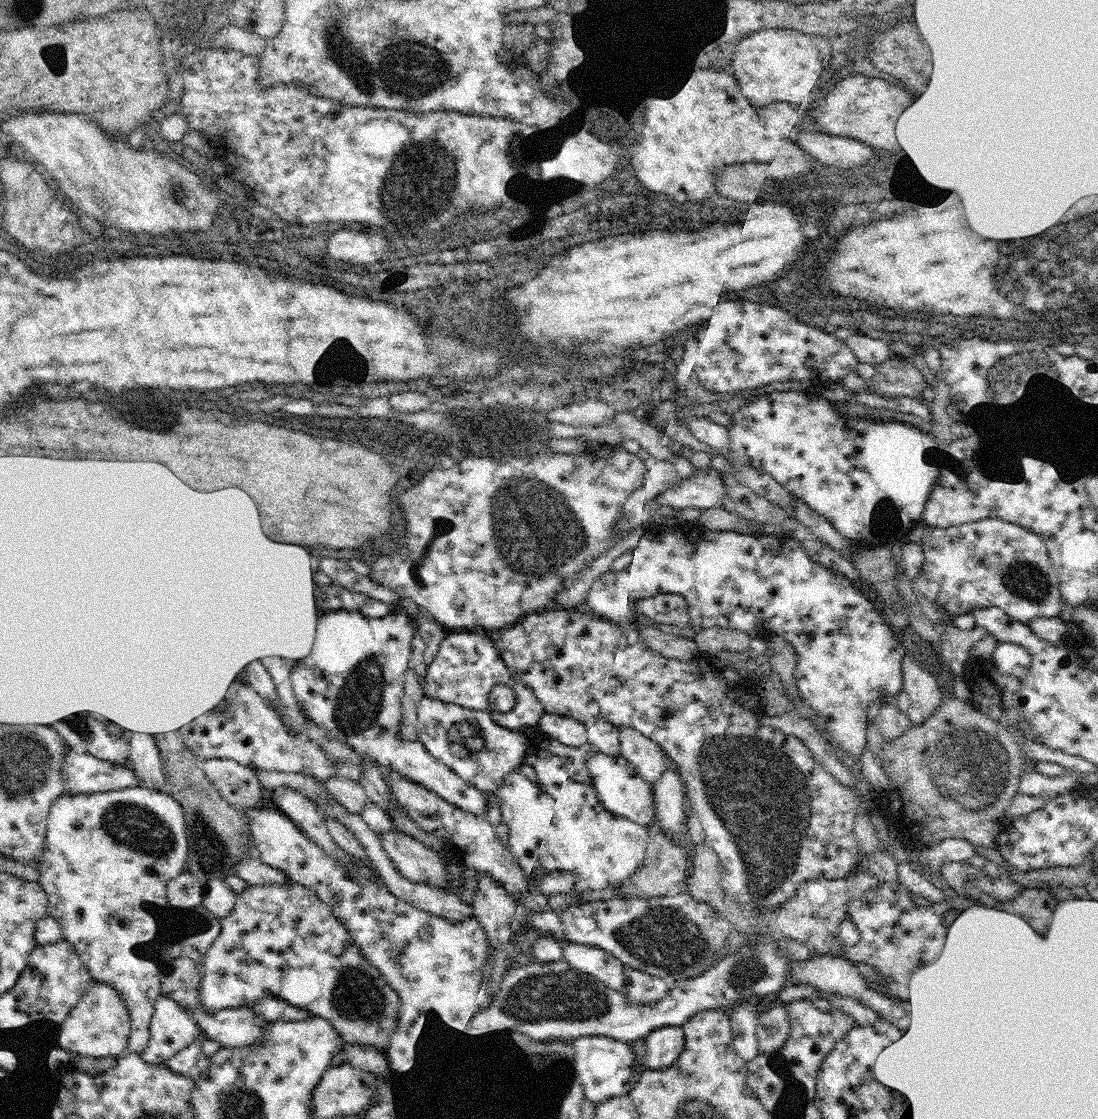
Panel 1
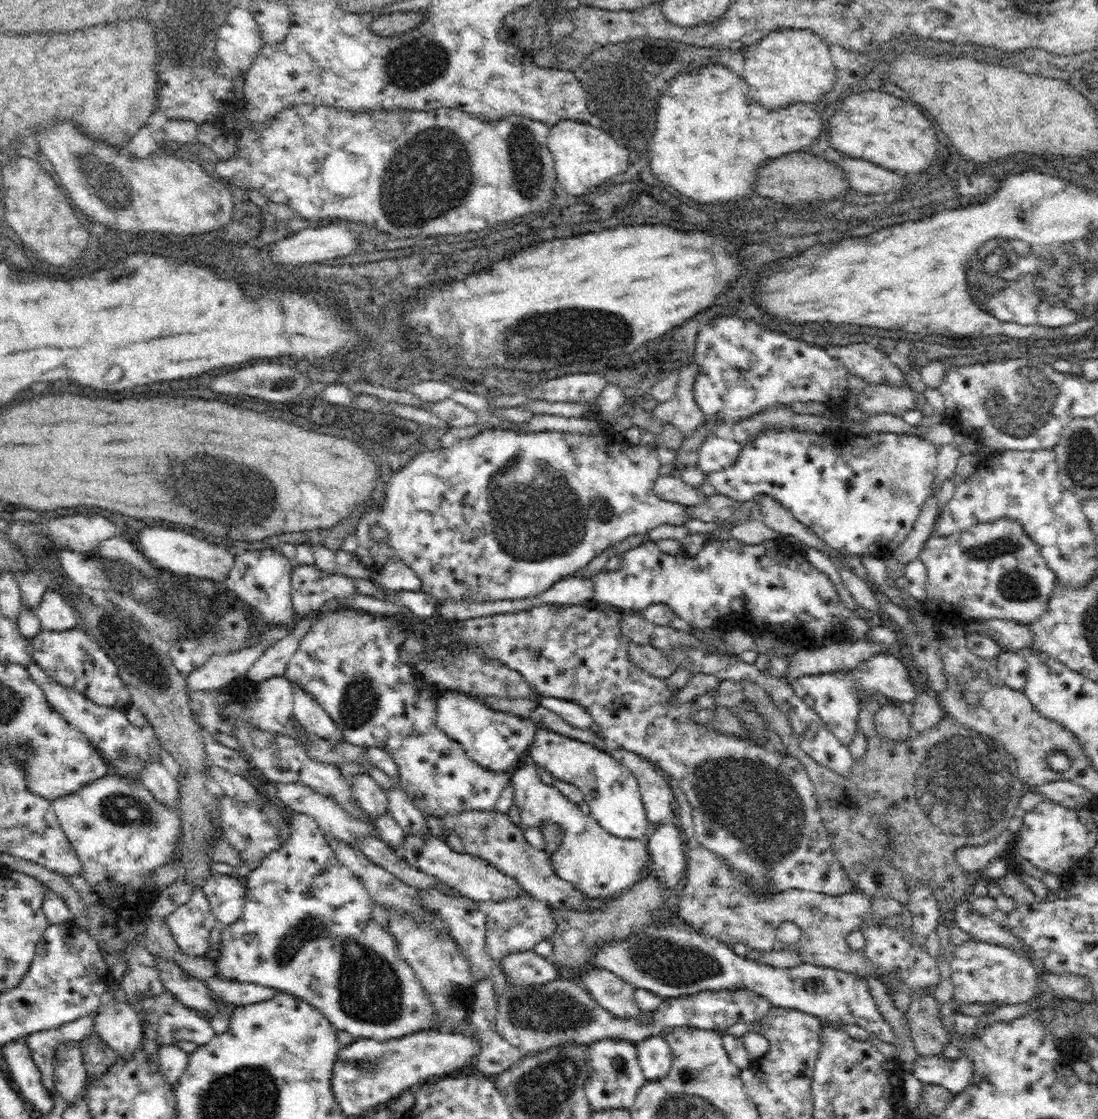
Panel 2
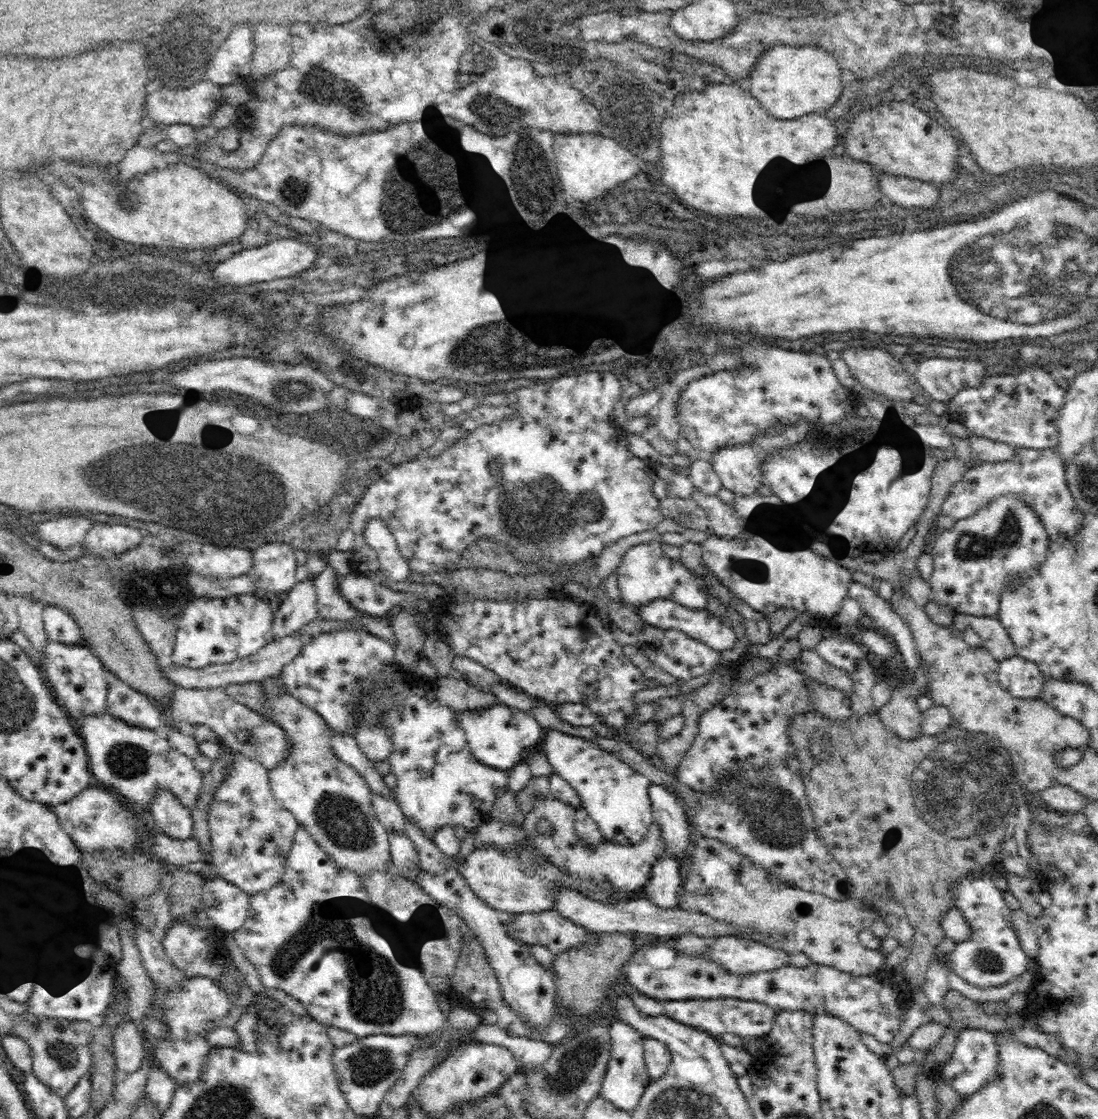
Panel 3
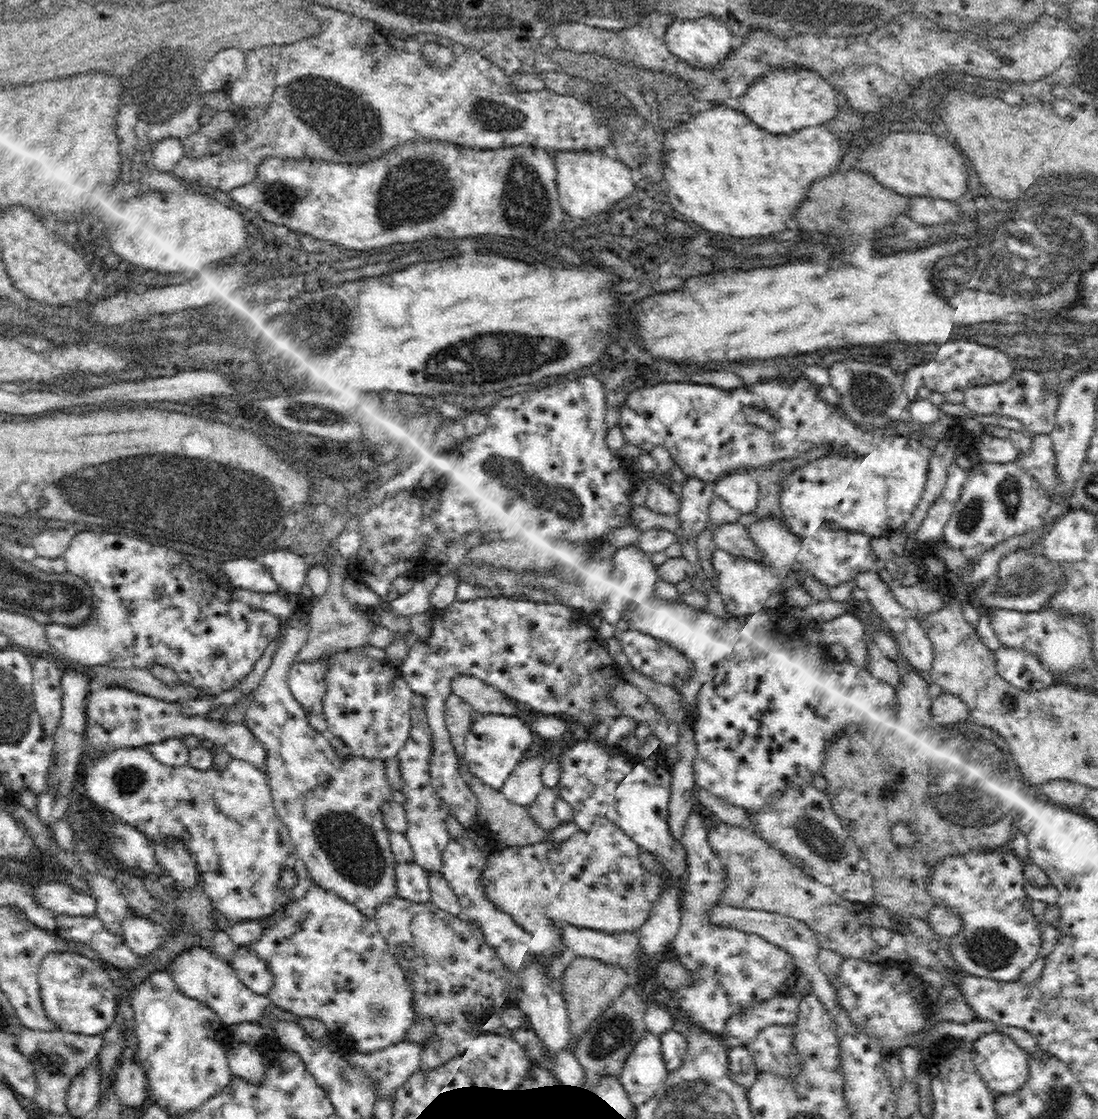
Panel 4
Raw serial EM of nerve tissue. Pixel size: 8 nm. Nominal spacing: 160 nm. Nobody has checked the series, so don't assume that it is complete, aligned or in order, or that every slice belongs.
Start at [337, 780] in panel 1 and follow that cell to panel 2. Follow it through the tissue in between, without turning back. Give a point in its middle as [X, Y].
[370, 795]

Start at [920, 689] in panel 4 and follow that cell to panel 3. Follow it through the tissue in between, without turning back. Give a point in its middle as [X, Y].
[901, 716]

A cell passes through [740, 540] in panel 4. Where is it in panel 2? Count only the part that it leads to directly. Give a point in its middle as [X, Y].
[670, 488]

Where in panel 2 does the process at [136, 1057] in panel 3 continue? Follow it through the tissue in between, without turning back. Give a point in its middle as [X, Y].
[117, 1022]

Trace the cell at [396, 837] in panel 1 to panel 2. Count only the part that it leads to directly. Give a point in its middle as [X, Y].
[470, 876]

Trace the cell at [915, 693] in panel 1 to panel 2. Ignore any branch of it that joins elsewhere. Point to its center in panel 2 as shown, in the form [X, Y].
[928, 712]

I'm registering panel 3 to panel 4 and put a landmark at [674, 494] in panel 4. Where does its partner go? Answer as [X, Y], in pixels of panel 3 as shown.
[686, 487]

